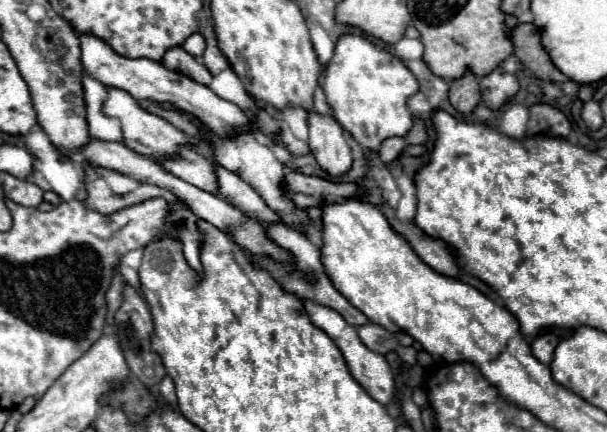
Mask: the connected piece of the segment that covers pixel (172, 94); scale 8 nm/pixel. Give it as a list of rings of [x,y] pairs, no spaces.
[[[80,36],[80,48],[82,48],[82,64],[84,68],[100,82],[104,82],[106,86],[114,86],[120,90],[126,90],[128,94],[132,94],[136,100],[154,100],[154,102],[168,102],[184,112],[190,112],[194,116],[198,116],[214,134],[226,138],[238,130],[250,132],[250,122],[248,116],[232,102],[226,102],[222,98],[218,98],[208,86],[202,86],[198,82],[194,82],[192,78],[186,78],[184,74],[166,70],[166,66],[162,66],[162,62],[154,62],[148,58],[126,58],[116,54],[106,42],[102,42],[96,36]]]

